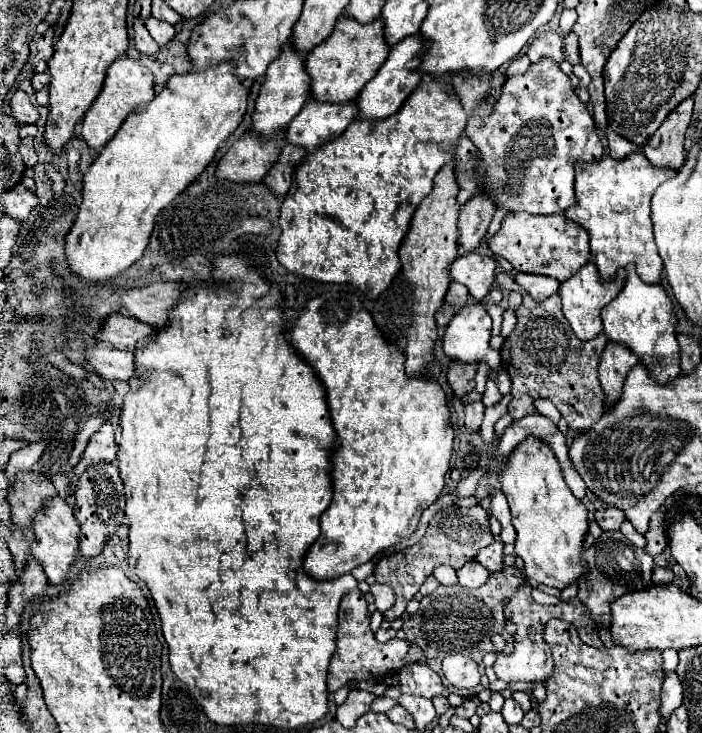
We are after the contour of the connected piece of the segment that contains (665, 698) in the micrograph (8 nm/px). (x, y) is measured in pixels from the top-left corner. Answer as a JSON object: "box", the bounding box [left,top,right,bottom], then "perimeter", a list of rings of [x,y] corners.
{"box":[662,672,682,716],"perimeter":[[[668,672],[662,686],[662,716],[670,716],[682,704],[682,684],[676,672]]]}

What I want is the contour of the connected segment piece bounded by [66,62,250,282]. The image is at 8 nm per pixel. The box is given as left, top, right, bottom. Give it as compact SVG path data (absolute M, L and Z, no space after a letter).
M222 62L210 70L172 74L154 100L130 112L118 134L104 146L82 180L84 202L66 236L68 264L78 276L92 282L106 282L130 268L144 254L158 212L202 174L218 146L238 128L248 108L248 94L248 88L234 74L234 62Z

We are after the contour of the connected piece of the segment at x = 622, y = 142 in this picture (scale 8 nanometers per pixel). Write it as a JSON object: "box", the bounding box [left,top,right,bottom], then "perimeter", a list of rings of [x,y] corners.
{"box":[606,126,638,160],"perimeter":[[[610,126],[606,128],[606,138],[608,138],[608,148],[610,148],[610,156],[616,160],[622,160],[624,156],[638,152],[638,146],[634,146],[632,142],[628,142],[626,138],[618,136],[614,130],[610,130]]]}

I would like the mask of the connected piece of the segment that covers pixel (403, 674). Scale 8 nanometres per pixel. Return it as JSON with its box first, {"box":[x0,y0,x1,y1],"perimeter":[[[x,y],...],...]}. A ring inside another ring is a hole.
{"box":[398,664,448,698],"perimeter":[[[410,664],[398,672],[400,690],[414,696],[434,698],[434,696],[448,696],[448,690],[442,686],[440,676],[428,664]]]}

